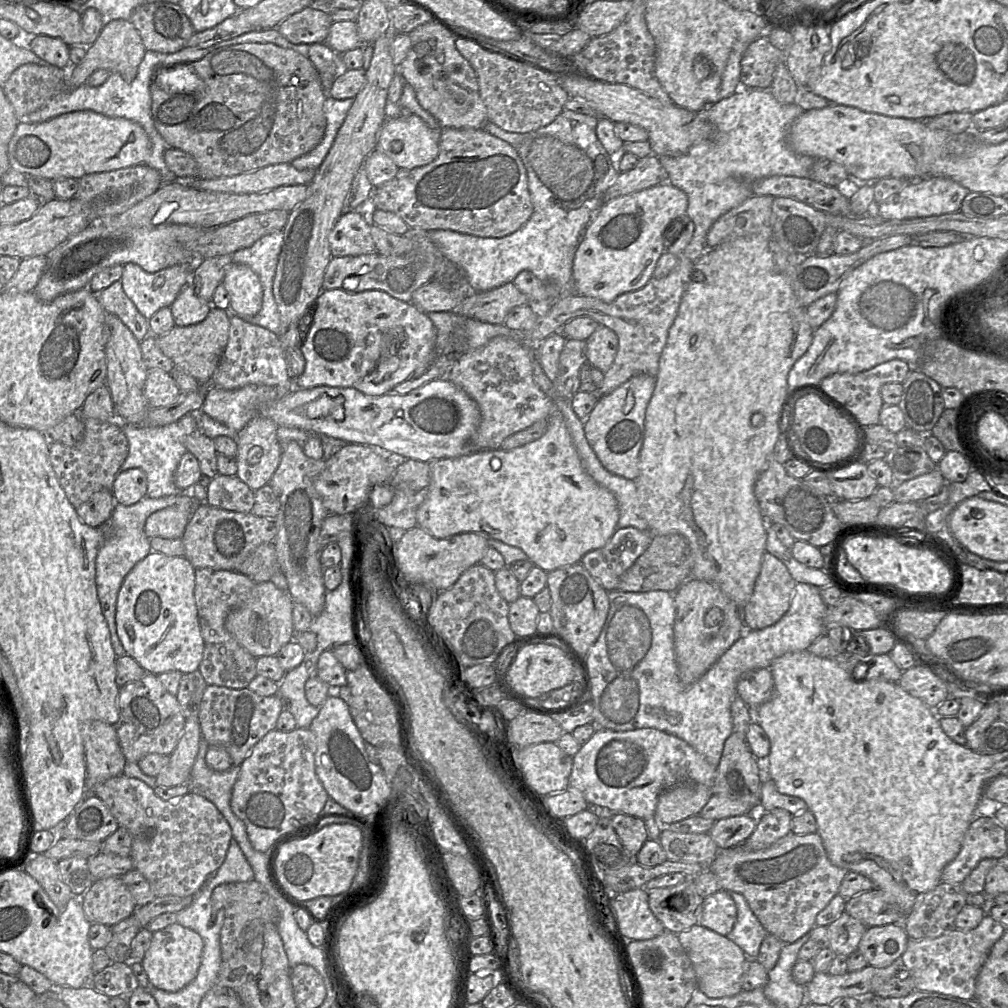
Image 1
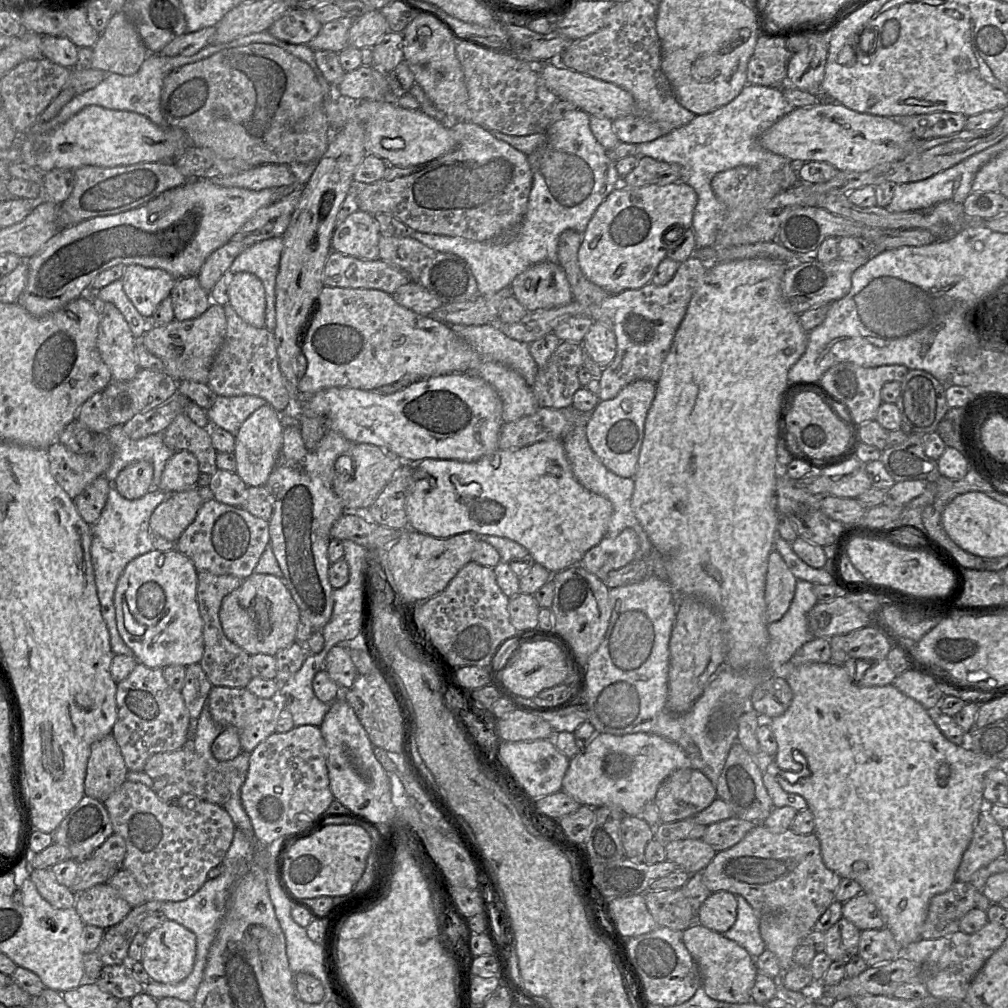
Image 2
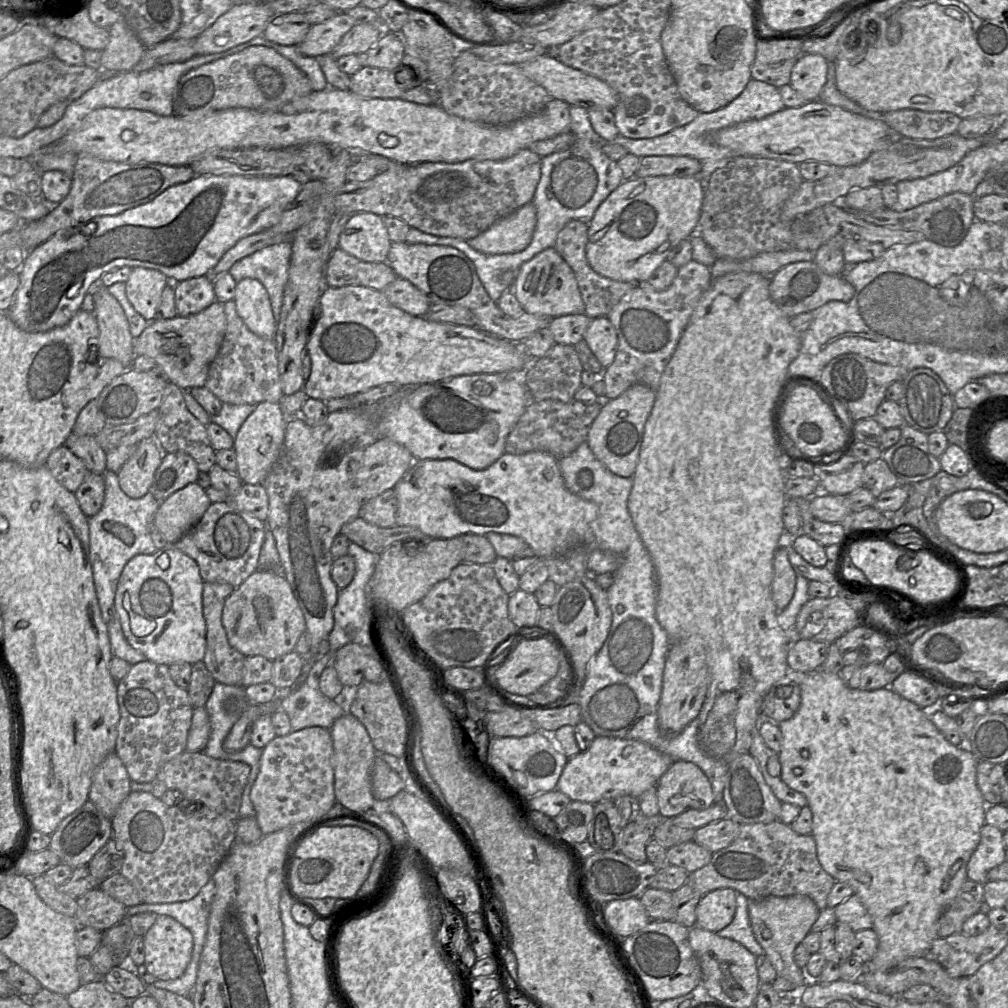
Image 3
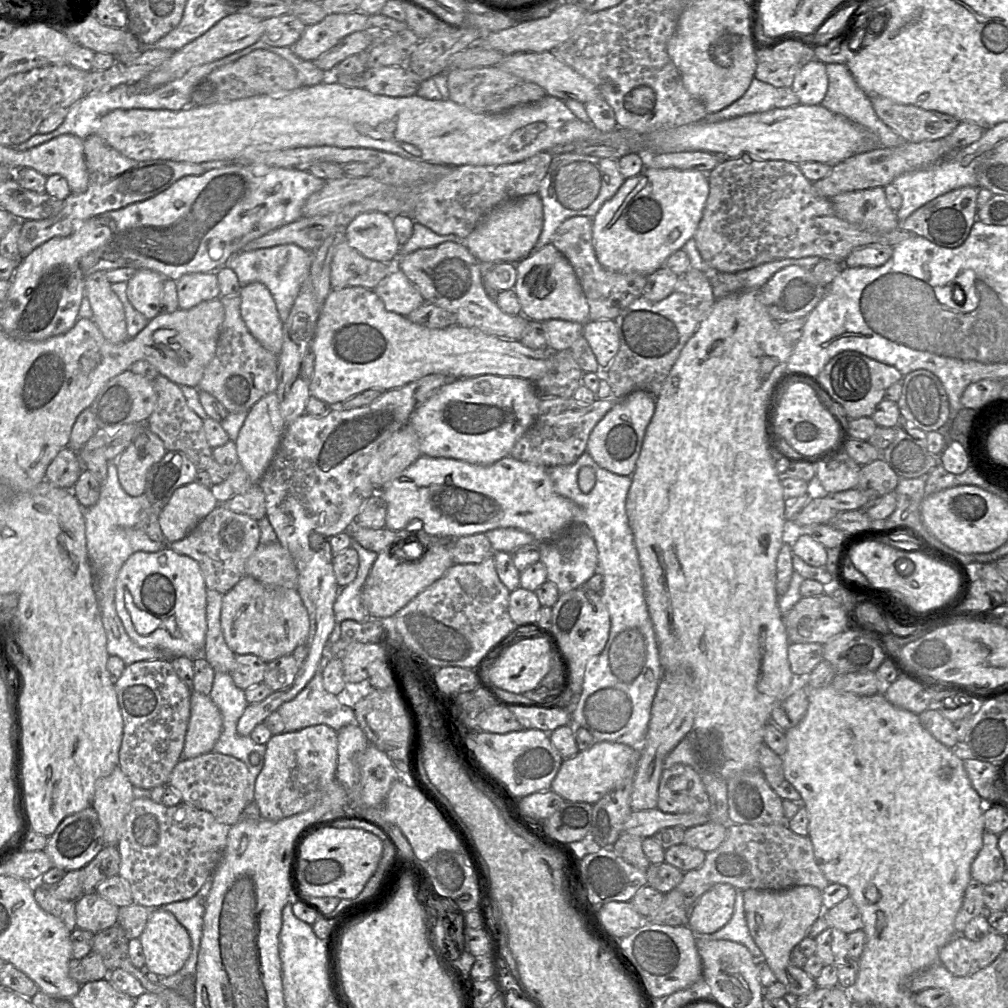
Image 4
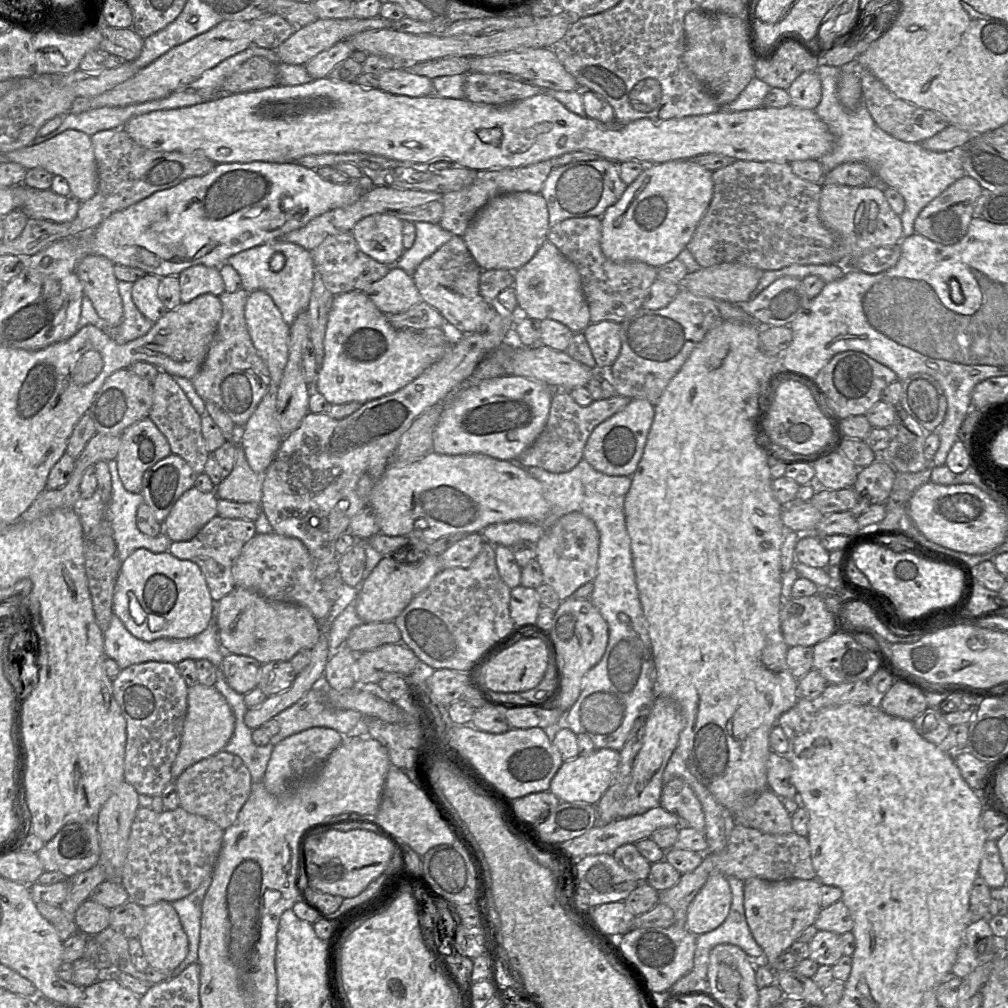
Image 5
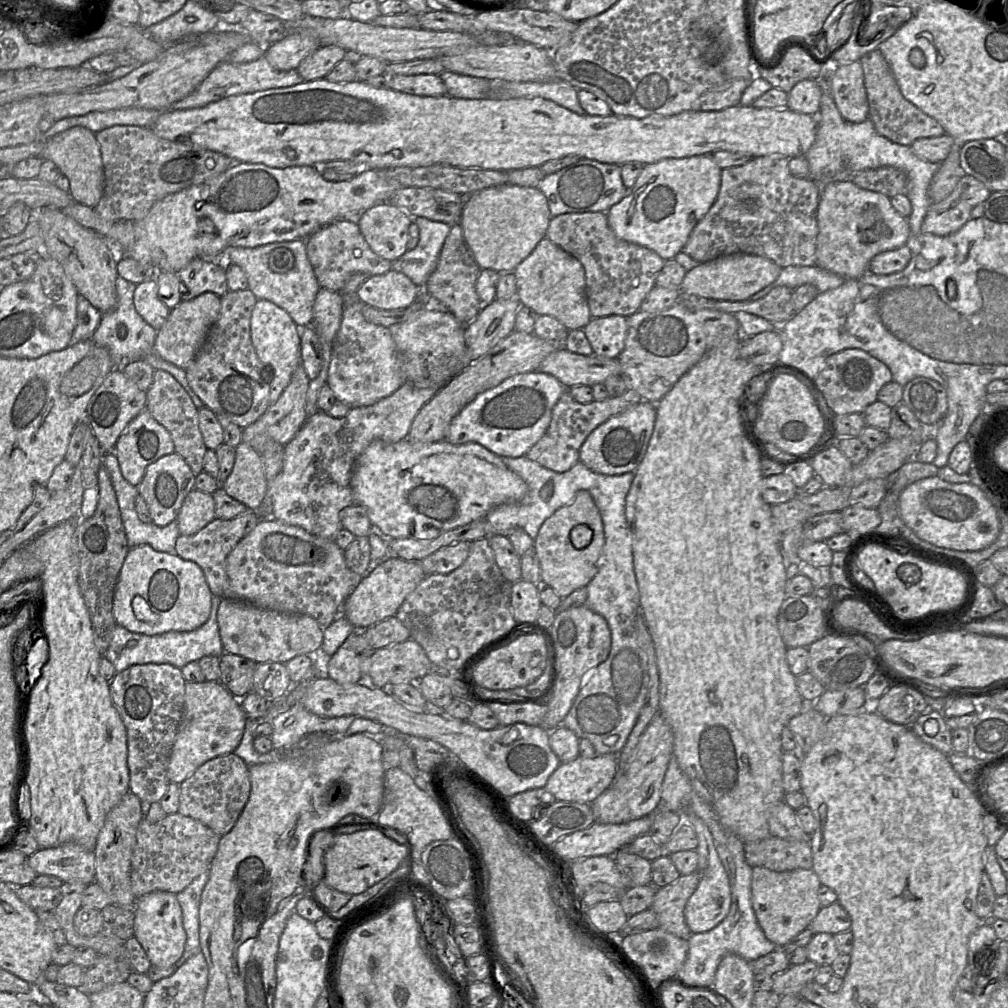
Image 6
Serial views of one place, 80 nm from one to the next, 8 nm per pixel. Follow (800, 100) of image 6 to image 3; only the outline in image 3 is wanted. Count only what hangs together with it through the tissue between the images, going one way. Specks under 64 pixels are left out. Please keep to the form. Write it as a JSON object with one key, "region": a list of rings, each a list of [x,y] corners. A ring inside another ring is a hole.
{"region":[[[804,54],[793,66],[789,85],[807,102],[818,100],[827,82],[828,61],[819,54]]]}

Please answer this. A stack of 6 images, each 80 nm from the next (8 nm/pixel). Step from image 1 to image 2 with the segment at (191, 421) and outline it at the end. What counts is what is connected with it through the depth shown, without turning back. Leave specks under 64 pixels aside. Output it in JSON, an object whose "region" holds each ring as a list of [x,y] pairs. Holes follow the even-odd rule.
{"region":[[[116,424],[109,428],[107,435],[113,450],[112,463],[105,473],[107,480],[113,482],[132,463],[147,461],[153,466],[152,488],[158,488],[166,463],[174,454],[163,442],[162,433],[133,440],[124,433],[122,425]]]}

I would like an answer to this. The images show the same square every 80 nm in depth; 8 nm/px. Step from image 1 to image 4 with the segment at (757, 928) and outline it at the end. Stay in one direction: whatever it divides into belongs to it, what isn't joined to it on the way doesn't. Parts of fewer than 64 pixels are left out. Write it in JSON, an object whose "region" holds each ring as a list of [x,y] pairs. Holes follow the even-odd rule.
{"region":[[[736,890],[734,911],[729,922],[718,931],[701,935],[709,940],[729,940],[744,945],[756,960],[762,959],[762,952],[750,935],[744,911],[743,890]]]}

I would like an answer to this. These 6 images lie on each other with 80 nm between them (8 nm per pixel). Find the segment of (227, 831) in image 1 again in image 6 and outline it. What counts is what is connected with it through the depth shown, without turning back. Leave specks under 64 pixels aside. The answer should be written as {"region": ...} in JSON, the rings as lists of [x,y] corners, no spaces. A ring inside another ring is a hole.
{"region":[[[179,812],[168,814],[156,823],[148,821],[144,816],[137,829],[136,845],[131,858],[131,889],[136,899],[155,891],[178,894],[184,890],[195,878],[209,870],[221,837],[203,823]]]}

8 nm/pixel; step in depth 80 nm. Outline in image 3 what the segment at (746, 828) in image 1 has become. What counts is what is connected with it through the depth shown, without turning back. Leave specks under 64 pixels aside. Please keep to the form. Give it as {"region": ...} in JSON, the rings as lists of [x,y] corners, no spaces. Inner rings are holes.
{"region":[[[730,818],[709,823],[695,829],[693,840],[711,853],[715,853],[729,846],[737,837],[740,824]]]}

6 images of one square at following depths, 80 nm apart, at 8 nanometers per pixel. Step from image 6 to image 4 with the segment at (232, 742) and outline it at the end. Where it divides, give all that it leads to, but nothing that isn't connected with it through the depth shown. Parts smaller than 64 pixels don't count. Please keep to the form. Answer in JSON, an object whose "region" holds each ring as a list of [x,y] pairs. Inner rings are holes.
{"region":[[[191,689],[190,719],[181,759],[190,759],[213,748],[222,731],[222,715],[209,695]]]}

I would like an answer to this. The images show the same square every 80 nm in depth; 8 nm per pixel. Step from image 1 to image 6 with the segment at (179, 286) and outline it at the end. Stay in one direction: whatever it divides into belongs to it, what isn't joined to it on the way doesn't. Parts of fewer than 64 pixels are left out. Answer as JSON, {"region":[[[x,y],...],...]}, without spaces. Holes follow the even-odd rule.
{"region":[[[156,279],[136,285],[133,294],[136,312],[155,330],[159,330],[166,322],[171,309],[158,298]]]}

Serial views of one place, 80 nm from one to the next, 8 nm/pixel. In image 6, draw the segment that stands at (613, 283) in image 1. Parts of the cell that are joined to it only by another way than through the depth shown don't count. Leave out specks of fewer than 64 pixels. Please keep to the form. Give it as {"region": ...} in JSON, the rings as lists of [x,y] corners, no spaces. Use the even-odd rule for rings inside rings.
{"region":[[[712,154],[644,165],[628,194],[606,212],[611,229],[622,240],[647,247],[664,260],[673,259],[717,199],[721,171]]]}

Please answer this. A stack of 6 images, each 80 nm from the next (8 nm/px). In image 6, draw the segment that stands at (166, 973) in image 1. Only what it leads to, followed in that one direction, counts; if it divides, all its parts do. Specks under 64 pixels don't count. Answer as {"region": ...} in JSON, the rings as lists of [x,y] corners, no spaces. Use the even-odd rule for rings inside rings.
{"region":[[[155,891],[136,900],[134,937],[141,944],[153,966],[169,968],[181,958],[186,943],[186,932],[183,928],[182,910],[176,894]]]}

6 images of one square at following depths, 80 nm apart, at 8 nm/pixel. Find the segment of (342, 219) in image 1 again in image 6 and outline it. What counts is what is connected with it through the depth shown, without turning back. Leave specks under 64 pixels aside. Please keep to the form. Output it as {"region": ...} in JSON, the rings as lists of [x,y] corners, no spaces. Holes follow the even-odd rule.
{"region":[[[382,202],[357,218],[362,235],[379,256],[394,262],[409,250],[409,226],[414,220],[403,209]]]}

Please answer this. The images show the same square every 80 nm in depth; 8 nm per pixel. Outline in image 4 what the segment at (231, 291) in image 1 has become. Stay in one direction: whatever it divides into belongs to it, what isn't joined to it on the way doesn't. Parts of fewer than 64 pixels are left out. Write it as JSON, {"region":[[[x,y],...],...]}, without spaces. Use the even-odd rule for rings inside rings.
{"region":[[[260,282],[242,286],[240,312],[250,333],[260,344],[279,355],[283,344],[283,323],[270,291]]]}

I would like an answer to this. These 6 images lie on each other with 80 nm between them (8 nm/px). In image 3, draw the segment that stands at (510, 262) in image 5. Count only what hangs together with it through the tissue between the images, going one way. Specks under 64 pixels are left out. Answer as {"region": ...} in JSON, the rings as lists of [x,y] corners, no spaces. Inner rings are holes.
{"region":[[[529,202],[467,241],[472,248],[485,254],[516,253],[531,243],[536,224],[537,209]]]}

